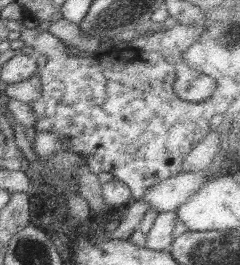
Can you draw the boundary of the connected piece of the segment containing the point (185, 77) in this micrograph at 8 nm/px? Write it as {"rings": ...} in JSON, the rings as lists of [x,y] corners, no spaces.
{"rings":[[[179,64],[175,67],[176,82],[174,92],[178,98],[189,103],[207,101],[216,90],[216,83],[211,76],[197,72],[188,65]]]}

